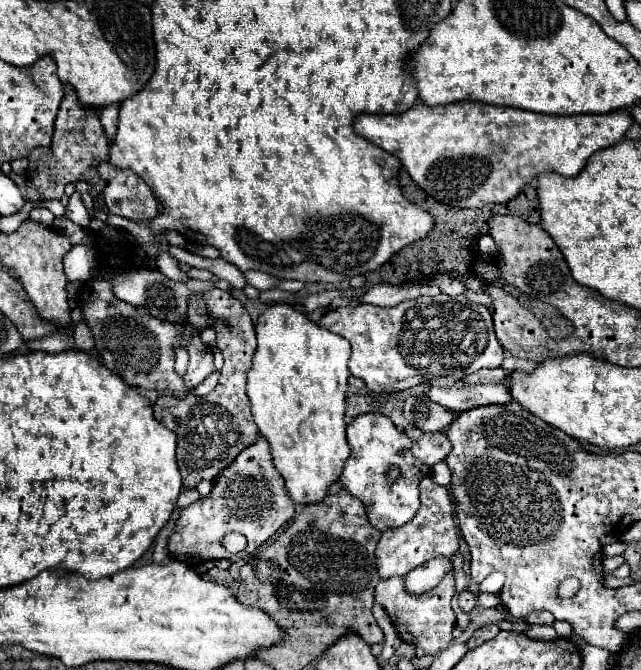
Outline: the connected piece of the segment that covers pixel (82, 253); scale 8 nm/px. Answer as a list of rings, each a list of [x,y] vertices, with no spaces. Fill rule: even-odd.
[[[93,244],[73,246],[73,250],[63,258],[65,274],[69,282],[85,282],[93,276],[93,266],[97,266],[97,254]]]

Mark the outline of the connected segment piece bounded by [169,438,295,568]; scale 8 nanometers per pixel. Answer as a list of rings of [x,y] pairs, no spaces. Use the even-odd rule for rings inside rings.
[[[259,438],[253,446],[245,448],[229,466],[219,474],[219,480],[213,482],[209,496],[199,498],[197,502],[183,508],[177,520],[177,532],[169,540],[169,552],[175,560],[185,562],[195,568],[205,560],[229,558],[239,562],[253,554],[263,542],[267,542],[283,524],[295,516],[295,502],[291,502],[283,476],[275,470],[269,442]],[[231,532],[241,532],[247,538],[247,548],[239,554],[231,554],[221,544],[223,536]]]

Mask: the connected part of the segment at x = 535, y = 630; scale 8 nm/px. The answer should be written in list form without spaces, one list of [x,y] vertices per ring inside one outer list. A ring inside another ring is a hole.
[[[529,624],[529,628],[525,630],[525,636],[527,638],[531,636],[533,640],[541,640],[541,642],[553,642],[559,638],[553,626],[547,626],[547,624]]]

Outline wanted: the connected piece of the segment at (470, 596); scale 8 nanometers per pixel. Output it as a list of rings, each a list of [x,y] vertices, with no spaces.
[[[463,590],[459,596],[457,596],[457,602],[459,602],[459,608],[463,612],[469,612],[475,608],[475,594],[471,590]]]

